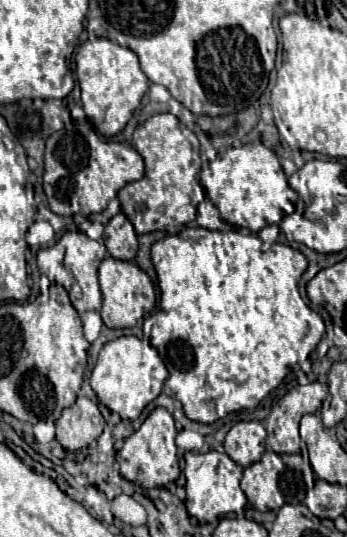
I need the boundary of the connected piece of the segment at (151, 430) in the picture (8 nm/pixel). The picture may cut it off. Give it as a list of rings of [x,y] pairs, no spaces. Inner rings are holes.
[[[156,407],[142,427],[126,437],[122,449],[116,459],[120,463],[120,473],[124,479],[140,483],[142,487],[164,487],[180,476],[178,448],[175,443],[177,429],[174,427],[174,417],[164,407]]]

